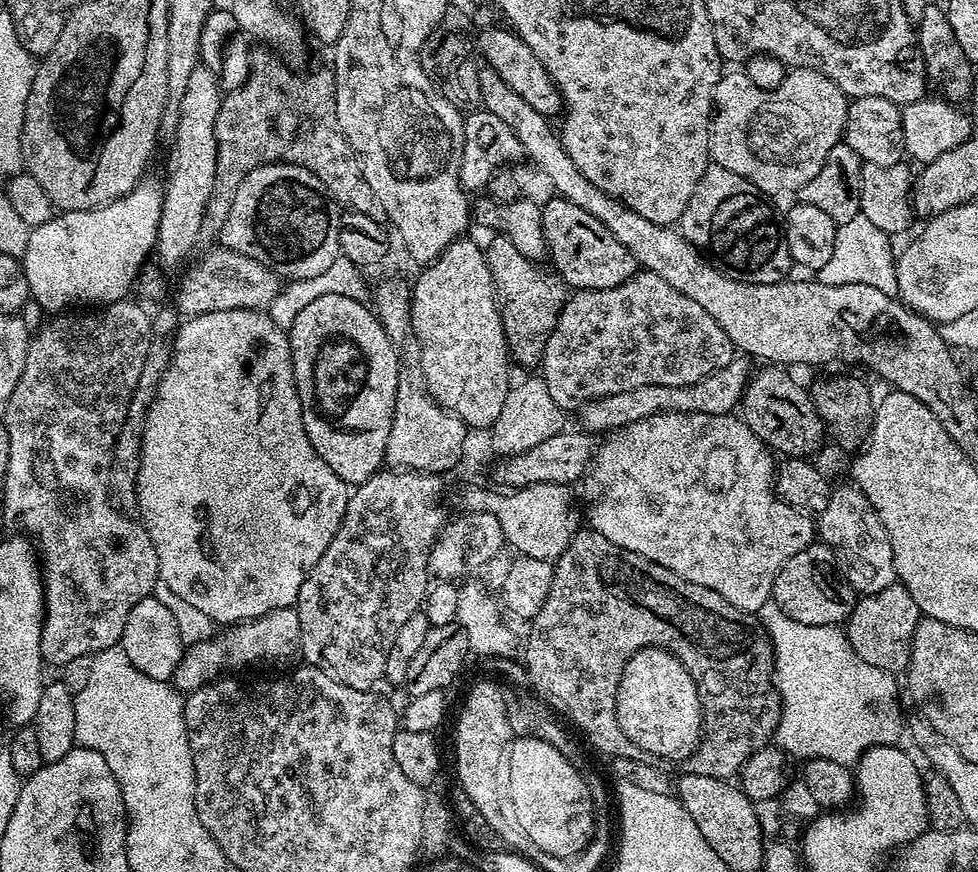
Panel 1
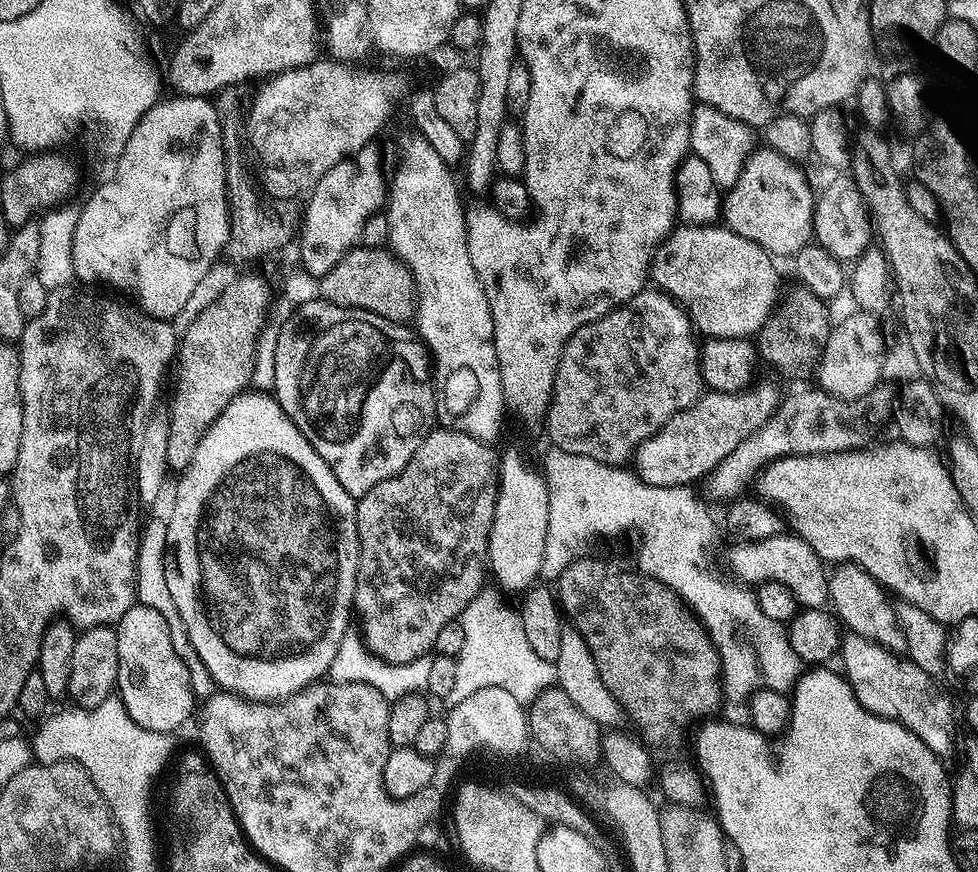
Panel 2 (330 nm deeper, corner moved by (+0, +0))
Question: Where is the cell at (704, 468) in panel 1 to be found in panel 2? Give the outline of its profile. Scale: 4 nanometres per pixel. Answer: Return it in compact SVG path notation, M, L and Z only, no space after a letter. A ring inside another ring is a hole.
M781 534L765 540L736 542L733 545L728 552L728 564L732 567L731 575L737 581L748 586L759 586L765 584L767 580L782 582L782 586L790 590L790 594L794 596L801 609L824 608L829 603L829 573L826 571L825 561L821 560L818 554L814 554L812 547L805 544L799 536Z

